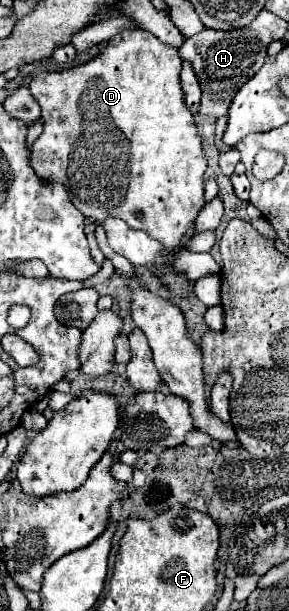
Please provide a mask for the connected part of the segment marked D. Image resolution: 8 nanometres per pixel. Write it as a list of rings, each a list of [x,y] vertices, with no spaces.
[[[135,29],[135,31],[123,31],[123,33],[113,35],[105,43],[105,49],[101,51],[101,55],[95,57],[93,61],[85,63],[85,65],[79,65],[79,67],[73,67],[73,69],[65,69],[65,71],[59,71],[59,73],[39,73],[31,81],[29,89],[31,89],[33,97],[39,101],[41,109],[43,109],[43,133],[33,143],[31,165],[33,165],[33,169],[41,177],[53,179],[53,181],[61,181],[65,185],[65,189],[69,189],[69,197],[71,197],[73,205],[77,205],[77,209],[86,218],[91,217],[97,221],[102,221],[102,215],[115,215],[115,217],[127,221],[127,225],[131,229],[145,231],[149,237],[157,239],[163,245],[163,251],[161,251],[161,257],[155,259],[149,265],[149,269],[155,271],[155,273],[159,273],[163,285],[167,285],[175,295],[187,295],[189,293],[187,291],[189,289],[189,279],[173,267],[173,255],[175,255],[177,249],[185,247],[187,241],[195,235],[195,217],[199,215],[199,211],[205,205],[205,199],[203,199],[203,193],[205,193],[203,173],[205,173],[205,167],[207,167],[207,159],[205,159],[205,153],[203,153],[201,137],[197,133],[193,115],[189,113],[189,109],[183,103],[183,91],[181,91],[179,71],[181,71],[181,57],[179,57],[177,49],[169,49],[165,43],[161,43],[157,37],[153,37],[153,33],[144,29]]]

